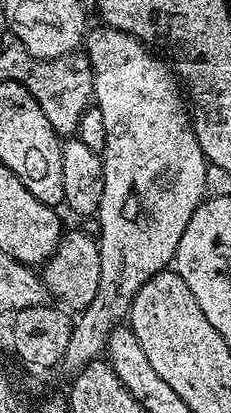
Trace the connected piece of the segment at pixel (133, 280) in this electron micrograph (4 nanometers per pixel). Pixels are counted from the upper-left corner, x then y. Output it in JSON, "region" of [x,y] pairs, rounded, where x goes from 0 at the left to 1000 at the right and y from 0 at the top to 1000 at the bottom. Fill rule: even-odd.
{"region":[[[429,63],[377,80],[372,87],[372,133],[390,160],[398,162],[398,218],[407,225],[407,252],[442,266],[442,305],[459,305],[459,354],[442,370],[450,402],[450,458],[442,460],[442,484],[424,521],[433,525],[433,545],[442,547],[442,567],[424,576],[433,593],[433,671],[424,673],[424,702],[407,712],[407,731],[390,731],[390,741],[372,741],[364,753],[325,768],[312,787],[312,816],[303,818],[303,838],[286,847],[268,874],[268,891],[294,898],[294,906],[325,906],[346,893],[372,889],[398,872],[437,869],[442,855],[455,850],[468,814],[506,789],[532,787],[554,770],[554,753],[571,748],[580,722],[597,712],[597,702],[615,702],[615,692],[649,673],[667,673],[667,663],[714,656],[758,632],[762,608],[771,605],[771,586],[788,586],[788,567],[805,567],[805,547],[823,547],[823,528],[840,528],[840,508],[857,508],[857,499],[883,492],[892,467],[883,453],[900,446],[900,416],[909,419],[909,400],[887,387],[874,373],[874,354],[857,354],[857,334],[831,312],[831,286],[823,278],[818,254],[805,249],[801,225],[788,220],[788,206],[749,167],[723,153],[706,155],[680,128],[662,123],[645,109],[619,107],[589,90],[545,82],[528,73],[494,73],[463,63]]]}

